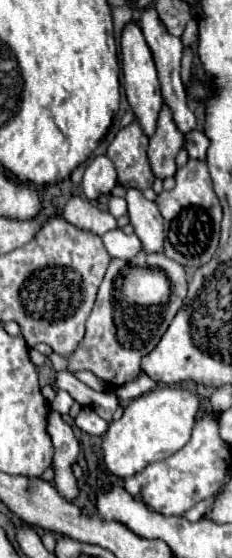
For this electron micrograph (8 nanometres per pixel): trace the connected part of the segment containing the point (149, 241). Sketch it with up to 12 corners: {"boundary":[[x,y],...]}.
{"boundary":[[127,189],[129,219],[145,253],[163,253],[157,205]]}

